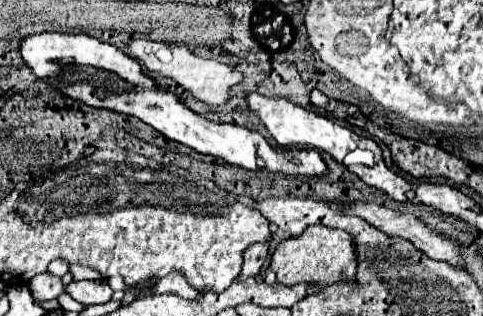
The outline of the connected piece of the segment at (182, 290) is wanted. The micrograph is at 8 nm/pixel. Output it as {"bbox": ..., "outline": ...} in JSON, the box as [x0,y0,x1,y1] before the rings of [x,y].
{"bbox":[136,272,198,298],"outline":[[[170,272],[168,276],[164,276],[162,280],[158,280],[154,284],[154,288],[136,290],[136,298],[146,298],[150,294],[166,294],[166,292],[172,292],[172,294],[182,296],[182,298],[198,298],[198,292],[178,272]]]}

